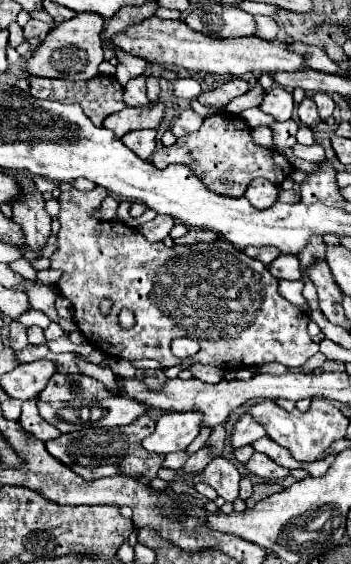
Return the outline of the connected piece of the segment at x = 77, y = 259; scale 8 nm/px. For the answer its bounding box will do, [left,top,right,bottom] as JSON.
[51,187,319,369]

